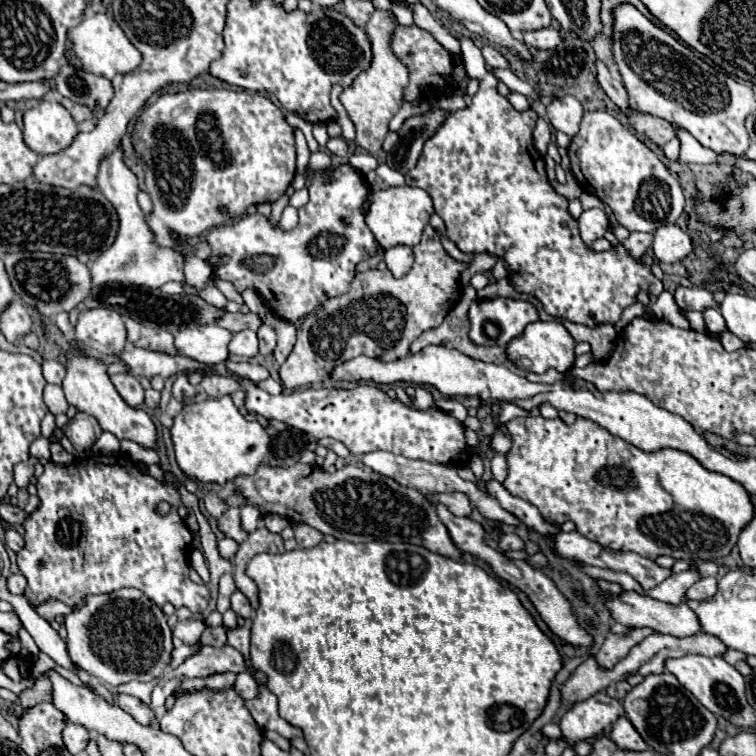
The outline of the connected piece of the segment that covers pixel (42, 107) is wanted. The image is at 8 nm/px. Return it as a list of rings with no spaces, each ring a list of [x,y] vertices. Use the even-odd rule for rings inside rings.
[[[40,101],[24,113],[24,143],[40,155],[64,151],[76,135],[78,123],[58,101]]]

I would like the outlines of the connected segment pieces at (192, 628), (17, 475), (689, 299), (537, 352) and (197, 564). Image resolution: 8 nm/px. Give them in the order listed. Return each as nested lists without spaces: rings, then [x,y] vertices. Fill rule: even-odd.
[[[190,621],[190,623],[176,623],[172,627],[172,633],[182,639],[184,643],[200,643],[200,635],[204,631],[204,623],[202,621]]]
[[[30,457],[28,461],[22,461],[22,463],[16,463],[14,467],[14,483],[18,487],[26,487],[30,483],[30,477],[34,475],[34,465],[38,463],[38,459]]]
[[[678,287],[674,297],[676,297],[678,307],[688,309],[688,311],[704,313],[708,307],[718,309],[718,301],[714,299],[714,295],[706,289],[700,289],[700,287]]]
[[[536,321],[524,329],[524,335],[520,339],[514,339],[508,343],[506,353],[518,369],[524,367],[532,373],[546,373],[548,369],[556,369],[560,373],[566,373],[576,361],[574,347],[576,347],[576,341],[572,339],[572,335],[566,331],[566,327],[562,323],[558,323],[558,321],[552,321],[552,323]]]
[[[192,549],[190,553],[190,567],[202,577],[204,583],[208,583],[208,567],[206,567],[206,561],[204,561],[204,555],[200,549]]]

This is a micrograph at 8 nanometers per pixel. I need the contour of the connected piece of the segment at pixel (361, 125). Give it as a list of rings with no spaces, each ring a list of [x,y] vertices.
[[[374,11],[364,29],[368,41],[372,43],[372,63],[352,81],[350,87],[342,91],[340,101],[356,127],[356,143],[368,153],[376,155],[382,149],[390,119],[402,105],[402,89],[408,85],[408,69],[390,51],[390,33],[394,29],[394,19],[386,11]]]

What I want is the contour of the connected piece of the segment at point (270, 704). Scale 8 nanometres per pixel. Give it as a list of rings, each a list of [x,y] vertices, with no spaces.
[[[258,685],[258,695],[256,699],[248,699],[246,701],[248,711],[252,713],[254,721],[262,727],[262,729],[272,729],[278,731],[282,737],[292,739],[292,737],[300,737],[300,729],[292,727],[290,723],[286,723],[280,715],[278,715],[278,701],[276,695],[266,687],[266,685]]]

